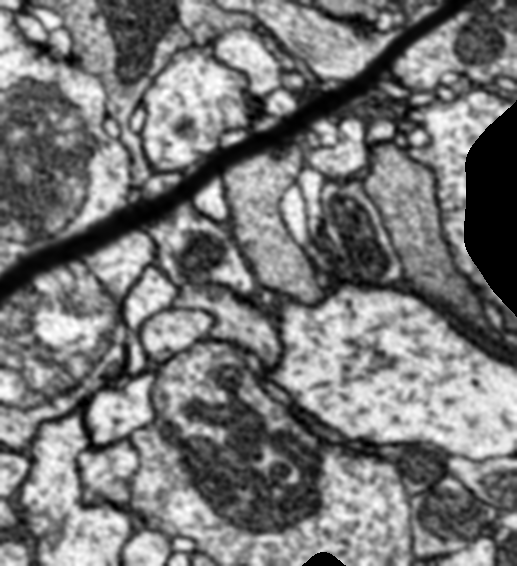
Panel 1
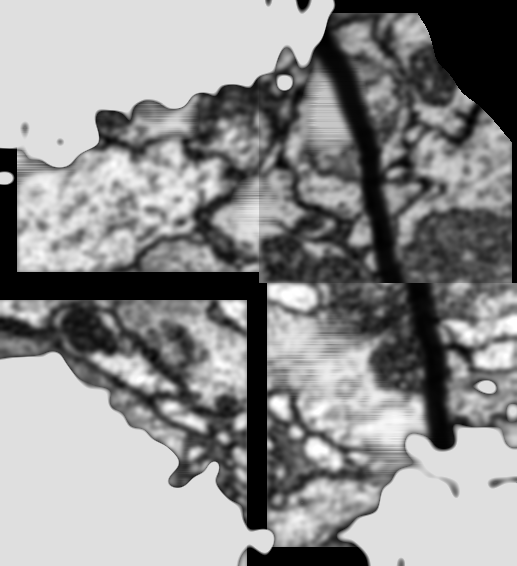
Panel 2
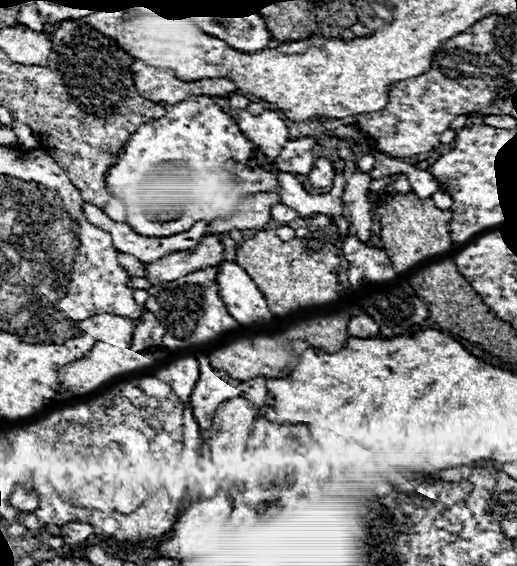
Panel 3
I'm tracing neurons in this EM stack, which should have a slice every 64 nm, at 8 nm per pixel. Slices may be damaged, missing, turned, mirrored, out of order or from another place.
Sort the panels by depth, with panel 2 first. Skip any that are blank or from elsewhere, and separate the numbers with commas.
2, 3, 1

